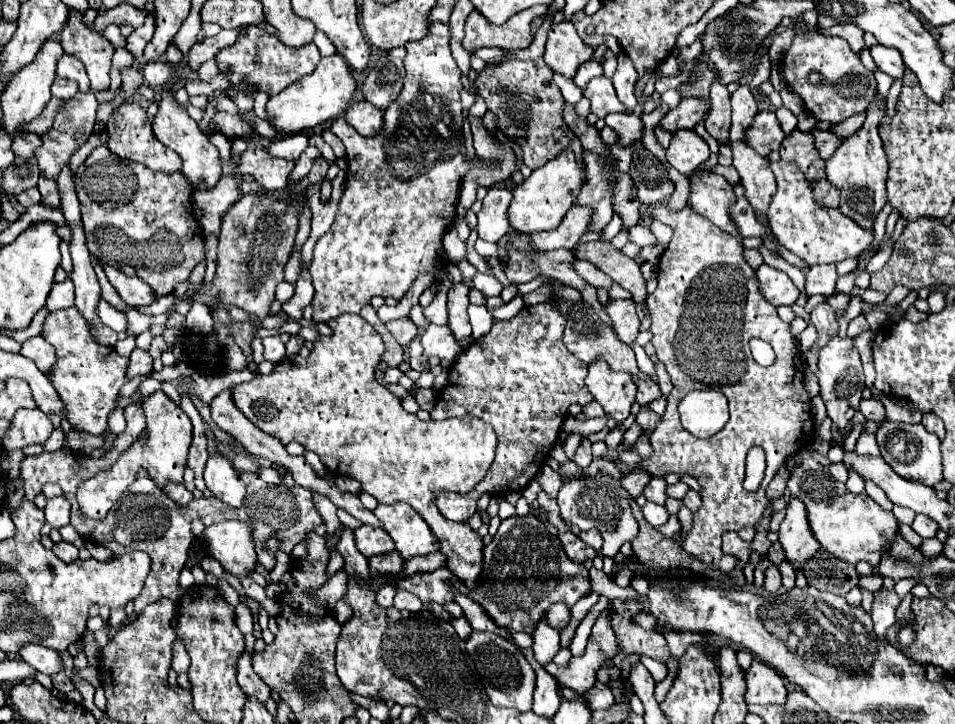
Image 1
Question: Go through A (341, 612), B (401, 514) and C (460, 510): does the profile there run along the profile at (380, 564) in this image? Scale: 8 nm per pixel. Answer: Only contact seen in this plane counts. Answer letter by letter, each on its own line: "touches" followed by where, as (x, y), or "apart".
A: apart
B: touches (400, 554)
C: apart

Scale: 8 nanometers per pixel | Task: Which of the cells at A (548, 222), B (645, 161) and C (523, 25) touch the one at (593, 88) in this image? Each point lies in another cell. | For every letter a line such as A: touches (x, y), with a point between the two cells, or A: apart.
A: apart
B: apart
C: apart

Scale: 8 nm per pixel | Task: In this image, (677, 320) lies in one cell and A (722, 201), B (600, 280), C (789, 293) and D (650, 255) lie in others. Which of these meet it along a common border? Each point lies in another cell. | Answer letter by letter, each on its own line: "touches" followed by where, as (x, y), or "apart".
A: touches (714, 223)
B: apart
C: touches (761, 291)
D: touches (661, 256)

